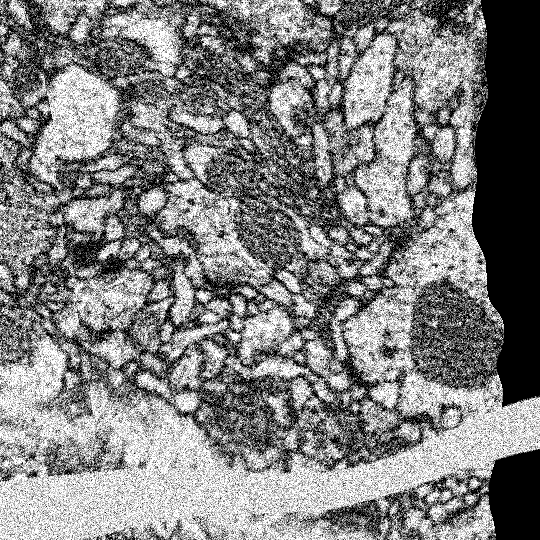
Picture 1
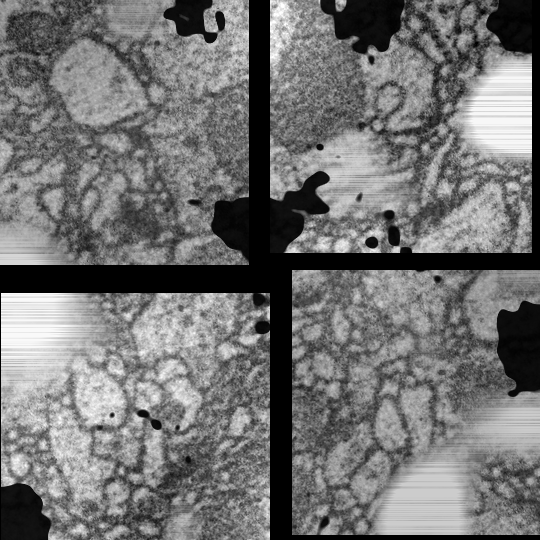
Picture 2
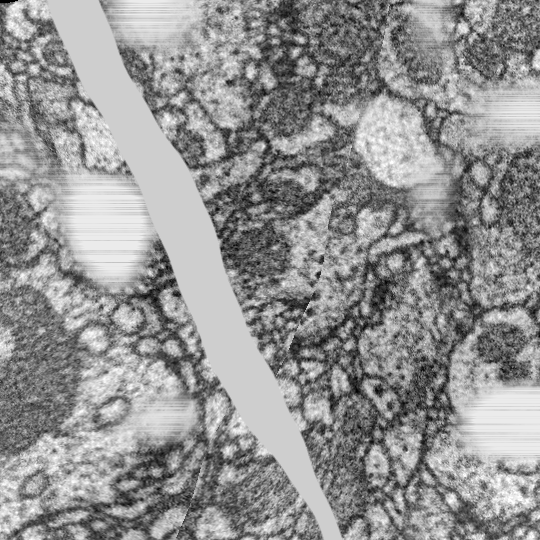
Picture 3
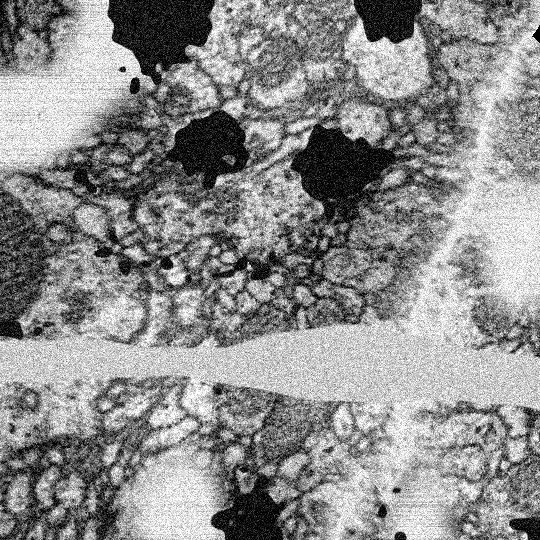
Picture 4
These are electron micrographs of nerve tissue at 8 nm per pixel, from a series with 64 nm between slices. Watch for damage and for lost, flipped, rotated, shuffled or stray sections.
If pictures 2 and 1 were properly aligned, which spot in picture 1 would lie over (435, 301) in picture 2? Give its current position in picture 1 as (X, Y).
(90, 323)

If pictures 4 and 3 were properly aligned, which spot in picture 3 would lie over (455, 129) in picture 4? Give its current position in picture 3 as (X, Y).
(456, 217)

